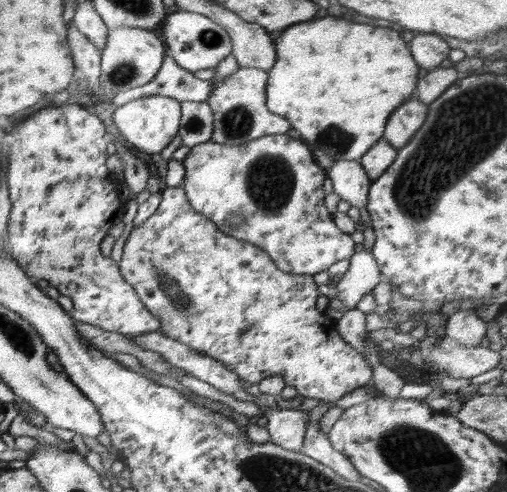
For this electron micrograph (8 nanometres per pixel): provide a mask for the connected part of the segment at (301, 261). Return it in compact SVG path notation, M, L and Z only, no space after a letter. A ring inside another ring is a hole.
M284 133L284 135L264 135L264 137L259 137L258 139L246 141L246 143L242 143L242 145L222 145L212 140L206 141L206 143L192 147L186 159L182 159L181 162L184 164L186 175L184 175L184 181L182 181L181 186L185 189L186 197L192 209L195 209L198 213L201 213L204 217L213 221L222 233L256 245L256 247L268 253L276 267L284 271L284 273L313 276L315 273L320 273L320 271L327 271L331 265L334 265L334 263L340 261L340 259L349 259L349 257L352 257L355 251L355 243L350 234L342 232L342 230L334 224L334 220L331 217L332 214L326 209L326 195L322 190L322 183L326 178L325 169L322 169L322 167L316 163L311 152L312 150L309 150L305 143L290 137L290 135L286 133Z

